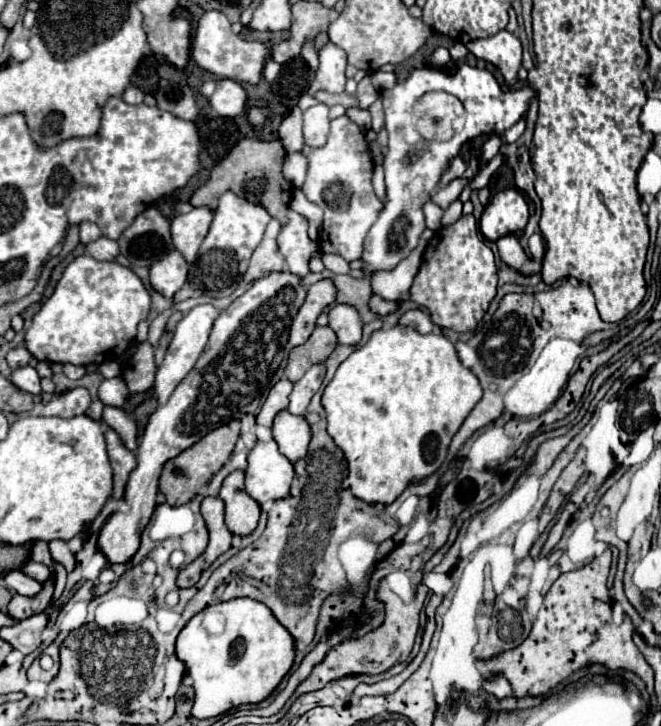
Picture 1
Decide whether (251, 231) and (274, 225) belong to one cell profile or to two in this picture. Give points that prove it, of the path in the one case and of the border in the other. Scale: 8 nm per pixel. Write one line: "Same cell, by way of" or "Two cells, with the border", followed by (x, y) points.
Two cells, with the border (242, 283), (250, 258), (258, 244), (262, 241), (268, 222), (272, 218)

